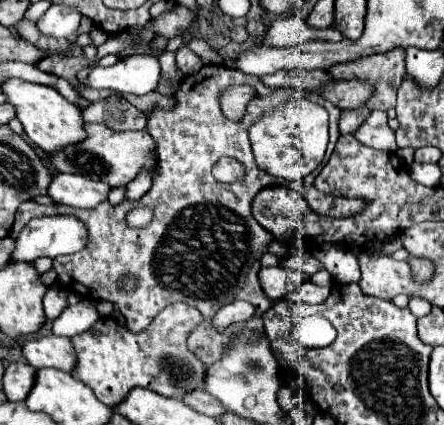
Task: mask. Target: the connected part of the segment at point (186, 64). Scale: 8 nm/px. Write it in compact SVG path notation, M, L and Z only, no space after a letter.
M180 47L180 49L174 53L174 57L176 57L178 69L180 69L184 75L196 73L196 71L200 71L202 65L204 65L202 59L200 59L196 53L192 53L188 47Z

